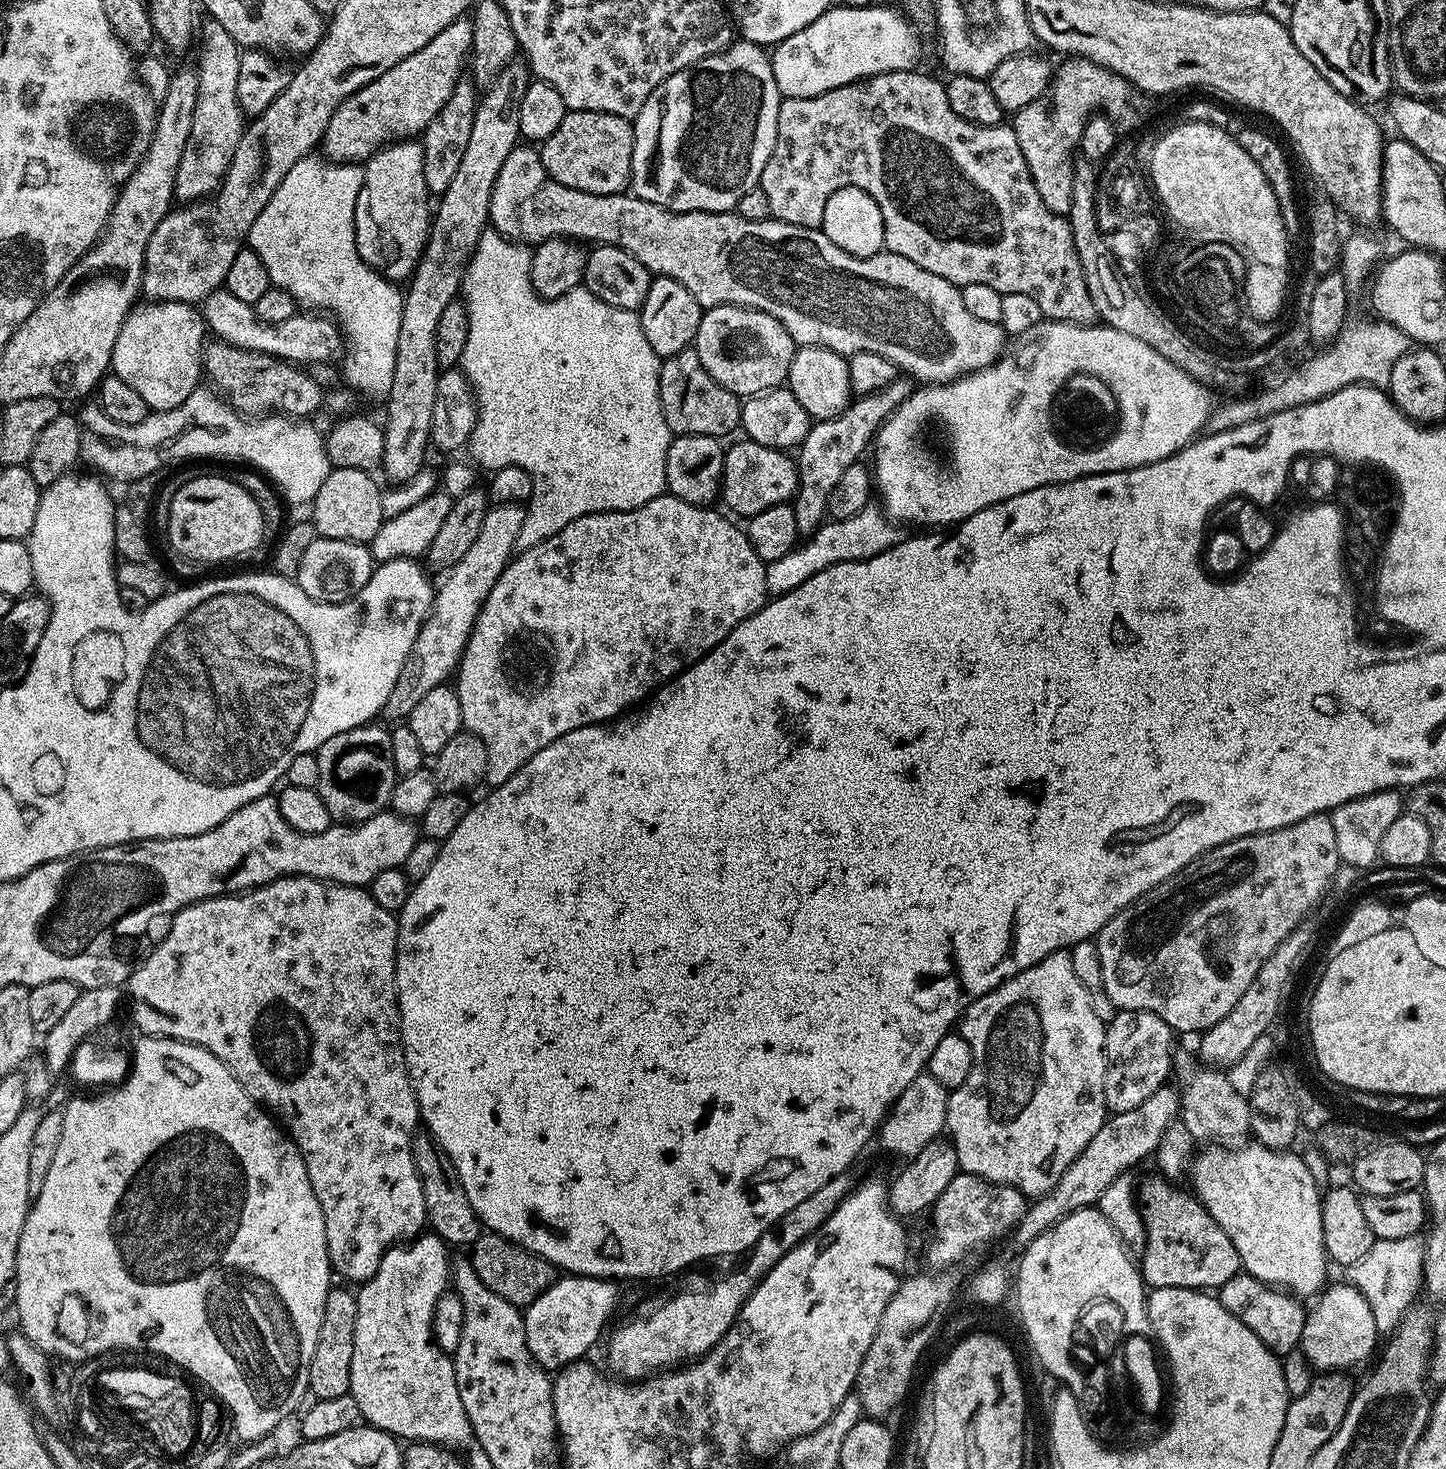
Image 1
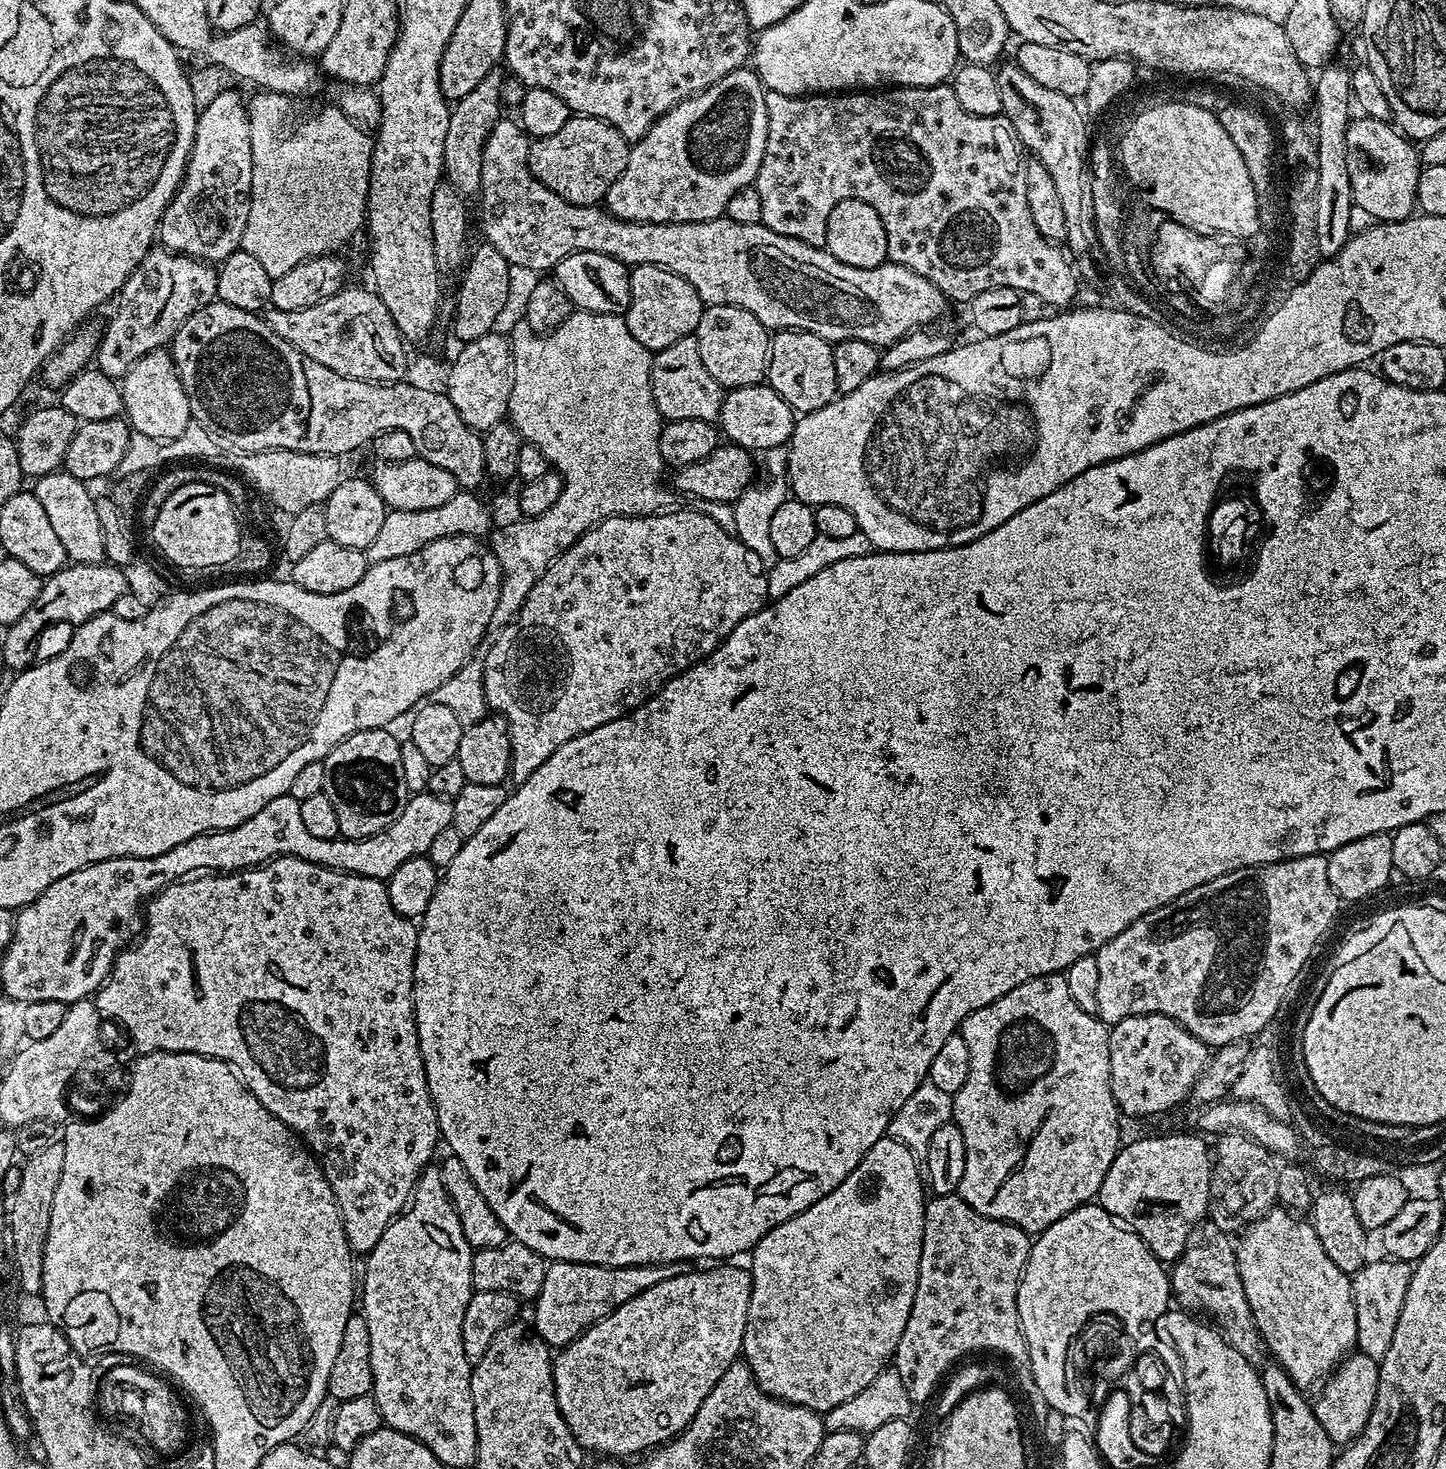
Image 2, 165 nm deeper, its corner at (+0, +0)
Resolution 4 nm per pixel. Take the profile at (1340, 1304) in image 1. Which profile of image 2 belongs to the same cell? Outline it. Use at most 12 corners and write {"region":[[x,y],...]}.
{"region":[[1349,1354],[1323,1381],[1316,1417],[1333,1445],[1366,1426],[1380,1365]]}

